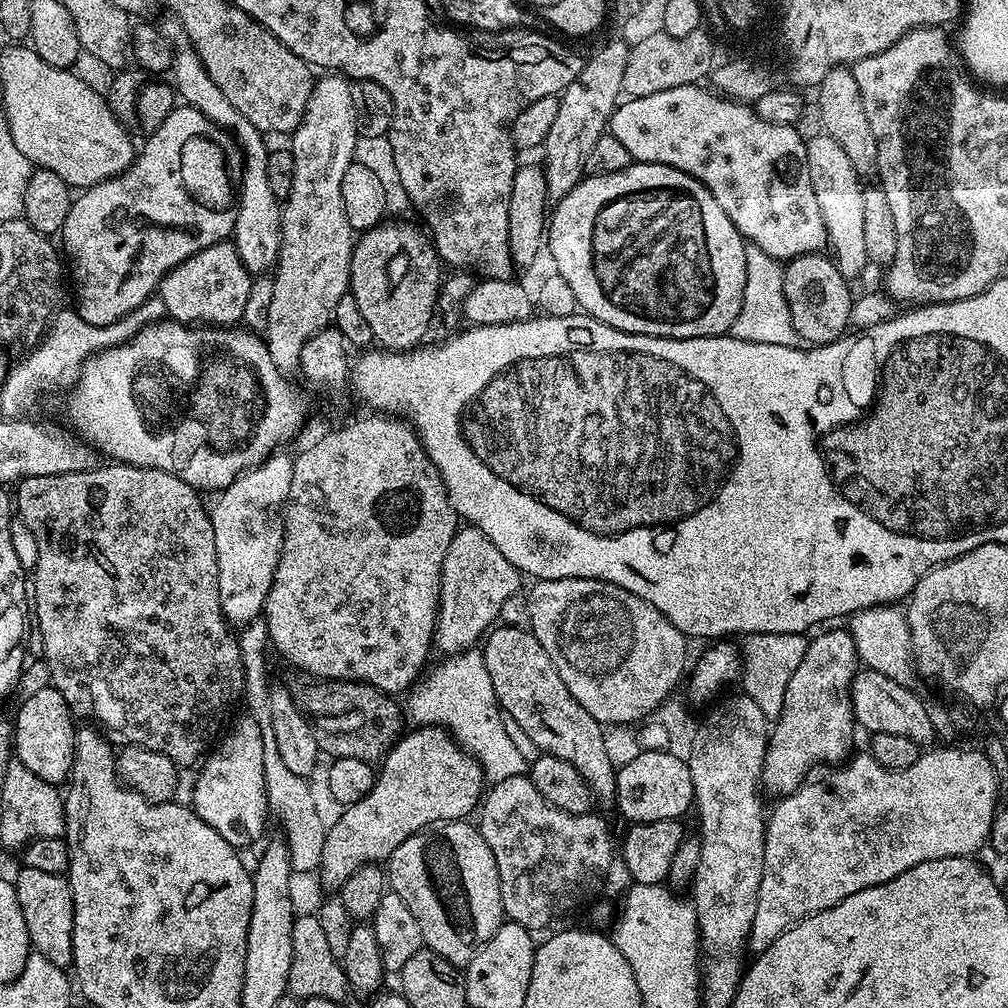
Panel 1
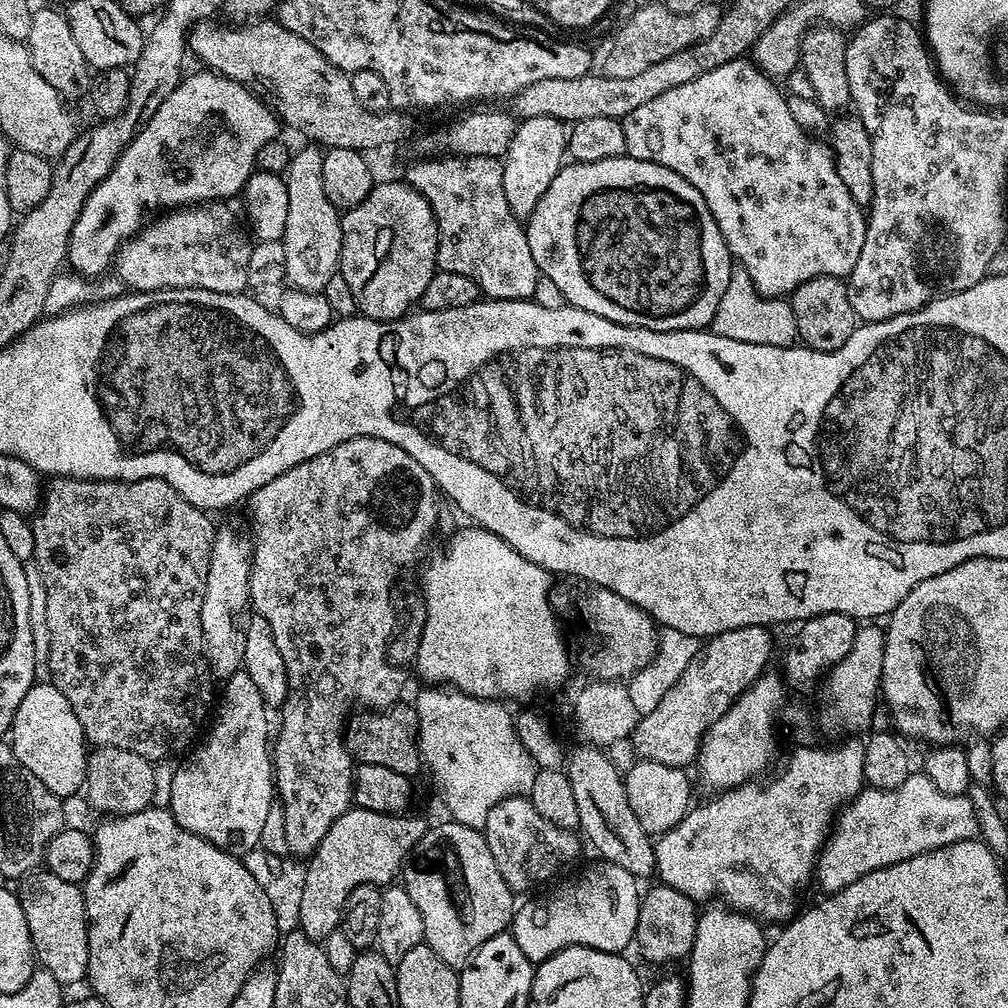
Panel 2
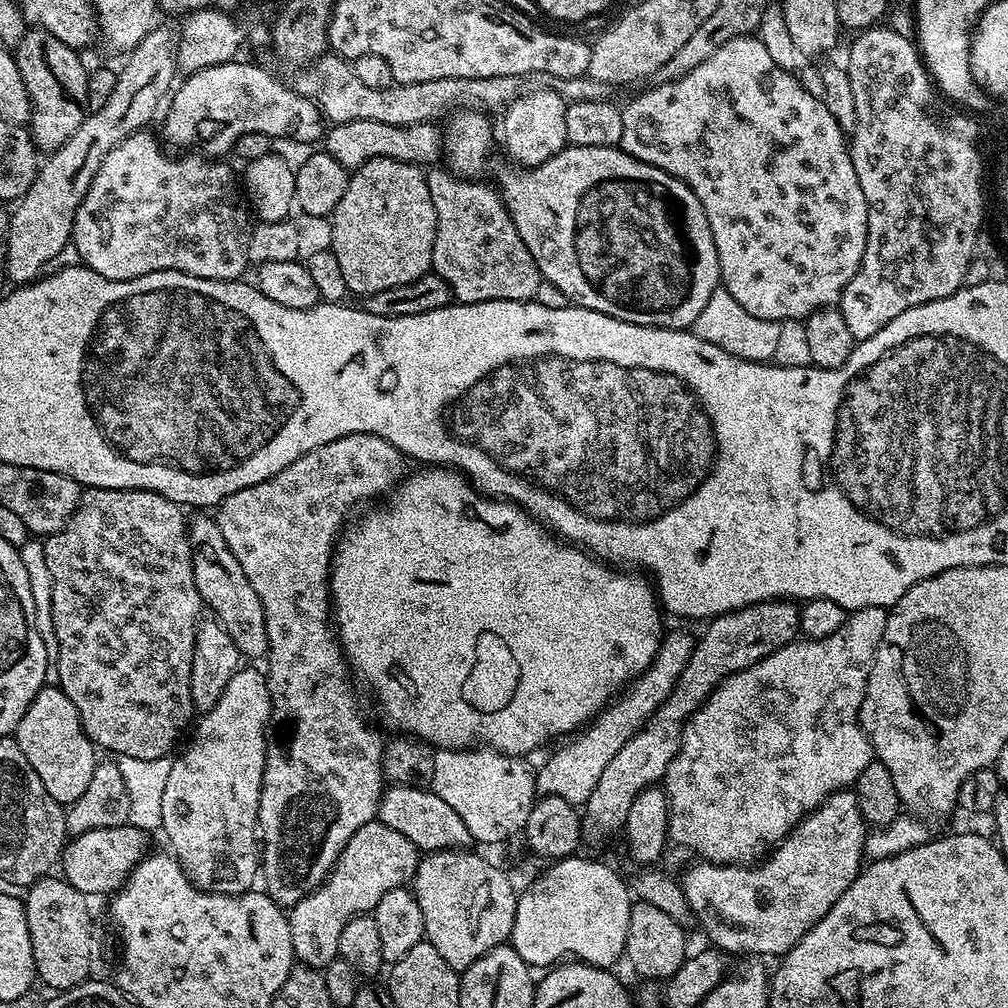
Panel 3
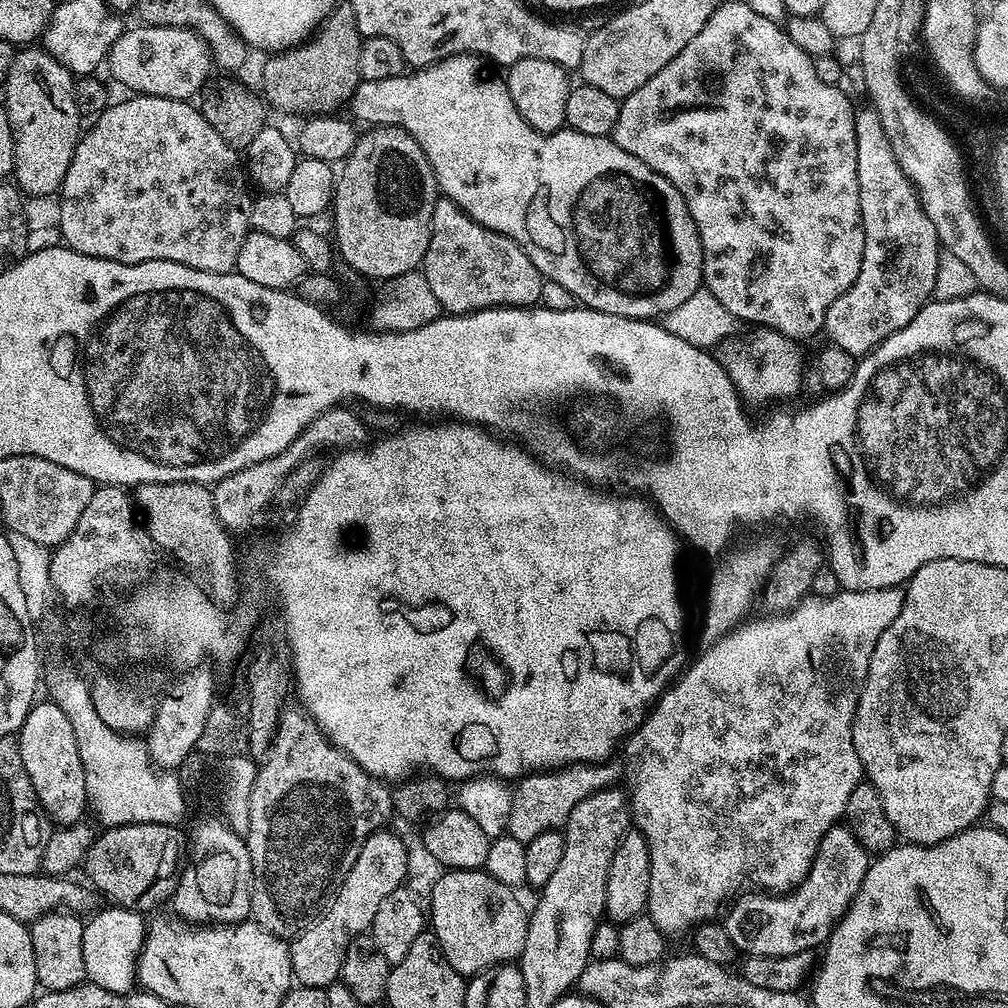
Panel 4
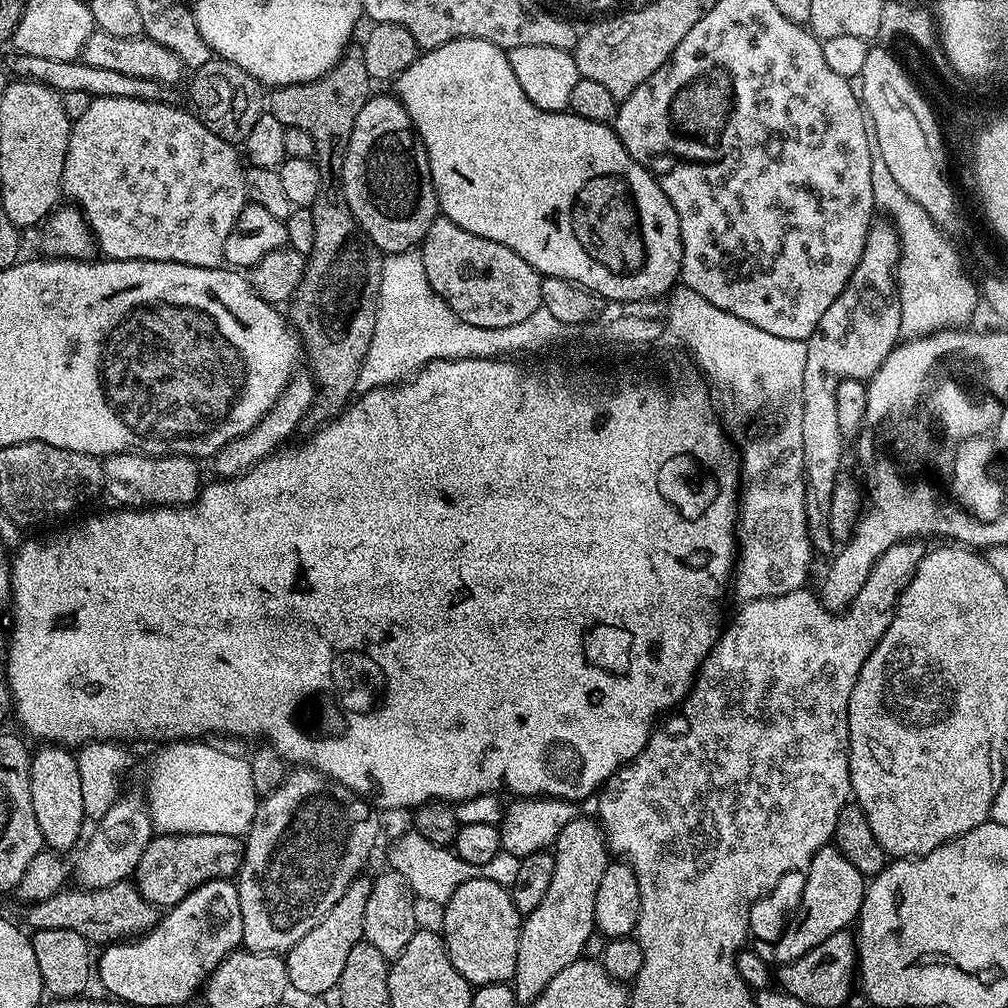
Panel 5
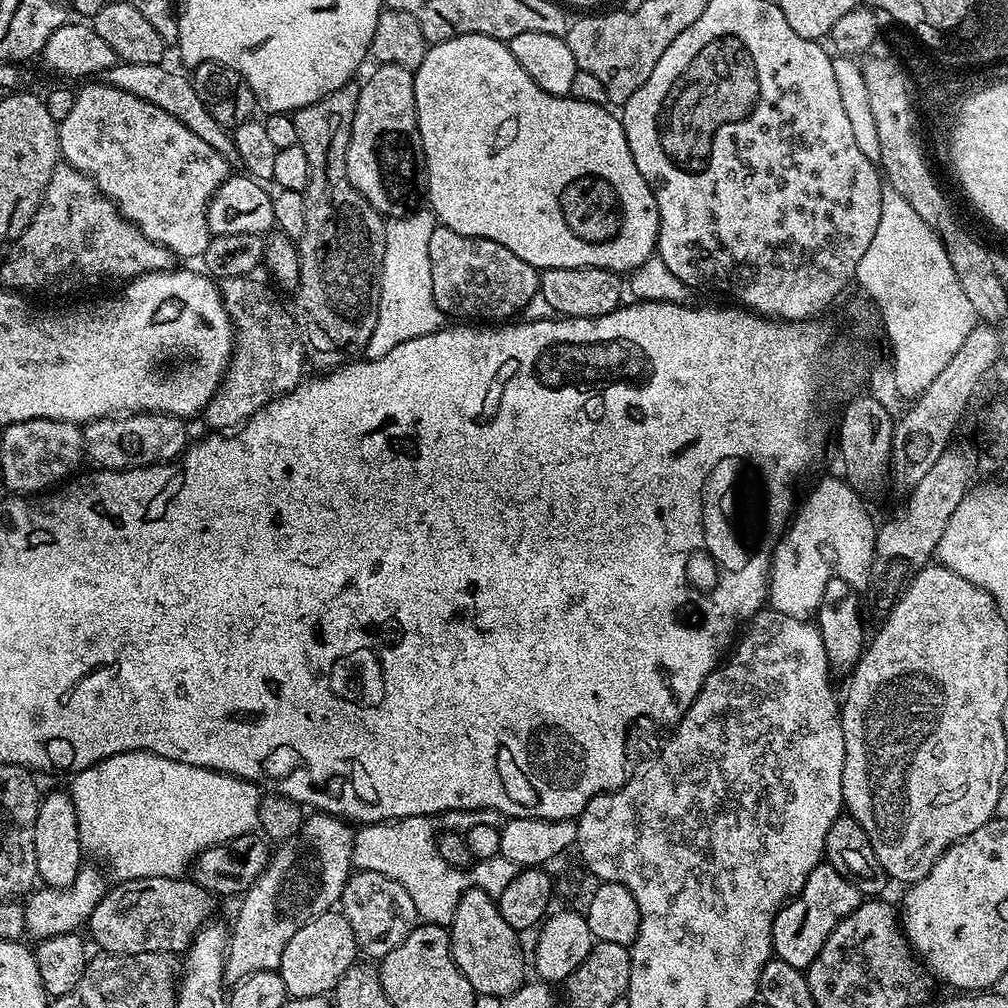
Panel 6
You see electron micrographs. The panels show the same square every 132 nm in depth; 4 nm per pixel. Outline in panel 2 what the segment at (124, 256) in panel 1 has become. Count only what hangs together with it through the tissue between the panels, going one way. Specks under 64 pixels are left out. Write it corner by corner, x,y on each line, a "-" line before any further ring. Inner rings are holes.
199,70
193,76
185,75
175,90
170,94
170,98
166,98
166,102
162,102
162,106
158,106
158,110
154,110
154,114
136,133
134,139
124,148
124,153
116,159
116,165
110,170
110,174
106,174
106,178
102,178
102,182
98,182
98,186
94,186
94,190
90,190
90,194
86,198
86,202
82,206
82,214
78,214
78,222
74,222
74,230
70,234
70,242
68,243
67,263
73,273
77,273
85,278
95,278
100,276
104,271
111,269
114,264
114,257
120,251
122,245
132,239
146,223
144,215
147,212
155,213
156,207
161,204
161,209
171,210
173,208
182,208
185,206
195,206
197,204
207,204
209,202
228,202
231,196
239,197
247,185
247,180
254,173
254,165
256,163
256,155
258,150
262,150
262,146
266,146
266,142
277,139
281,135
281,121
275,112
250,89
242,87
238,82
234,82
225,76
219,76
217,72
211,70

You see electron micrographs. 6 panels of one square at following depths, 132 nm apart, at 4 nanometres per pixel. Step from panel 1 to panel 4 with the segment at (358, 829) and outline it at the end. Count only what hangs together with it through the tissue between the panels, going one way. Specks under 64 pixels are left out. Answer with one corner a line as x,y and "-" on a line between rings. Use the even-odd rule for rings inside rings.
388,831
370,834
366,842
362,842
358,858
354,858
354,866
350,866
340,887
332,893
322,915
291,941
288,953
292,963
292,979
299,987
326,989
337,983
350,942
371,929
374,914
378,914
378,906
382,906
382,898
405,883
408,848

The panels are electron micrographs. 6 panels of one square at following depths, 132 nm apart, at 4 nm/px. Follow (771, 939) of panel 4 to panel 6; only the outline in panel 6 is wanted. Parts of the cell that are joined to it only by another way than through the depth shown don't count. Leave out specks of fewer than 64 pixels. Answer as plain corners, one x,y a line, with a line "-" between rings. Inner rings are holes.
826,862
814,866
800,893
791,902
785,904
774,918
772,951
775,959
795,968
807,970
814,962
814,958
818,958
834,926
838,926
838,922
842,922
842,918
849,916
860,903
862,903
860,891
850,886
850,882
846,882
846,878
842,878
842,874
834,870
834,866

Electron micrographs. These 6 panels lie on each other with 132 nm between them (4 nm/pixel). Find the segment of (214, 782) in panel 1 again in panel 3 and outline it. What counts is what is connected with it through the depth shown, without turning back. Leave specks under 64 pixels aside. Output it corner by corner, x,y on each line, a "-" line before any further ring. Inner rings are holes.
241,666
236,669
236,673
226,682
226,690
222,690
222,698
214,702
214,706
209,712
203,713
195,721
194,729
196,733
192,736
192,745
179,757
173,759
170,766
170,774
166,777
166,790
162,793
162,822
160,828
168,835
168,840
172,843
170,847
171,855
179,860
182,870
188,875
189,882
204,892
221,892
227,896
240,896
243,892
249,891
252,884
257,883
258,873
262,868
262,840
258,835
258,802
262,794
262,778
264,777
264,763
266,762
266,750
268,749
268,736
266,729
269,727
272,718
272,703
270,702
270,690
268,689
268,678
263,671
256,668

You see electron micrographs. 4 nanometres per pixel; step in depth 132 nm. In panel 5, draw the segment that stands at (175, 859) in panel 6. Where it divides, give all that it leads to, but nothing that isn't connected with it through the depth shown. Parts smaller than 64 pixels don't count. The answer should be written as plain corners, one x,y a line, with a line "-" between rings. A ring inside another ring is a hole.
177,740
169,743
165,752
160,752
152,760
152,769
148,772
148,797
146,803
148,812
152,816
152,827
160,834
230,834
231,836
243,837
250,830
250,826
254,822
254,814
256,813
256,805
258,803
258,795
254,790
254,783
251,777
251,766
247,759
240,756
231,756
228,752
223,752
220,748
211,748
211,743
197,742
196,740

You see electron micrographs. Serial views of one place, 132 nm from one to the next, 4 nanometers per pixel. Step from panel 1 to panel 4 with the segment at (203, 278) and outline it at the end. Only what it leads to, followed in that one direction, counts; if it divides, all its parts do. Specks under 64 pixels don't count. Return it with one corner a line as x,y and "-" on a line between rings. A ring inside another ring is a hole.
132,94
127,98
129,100
124,100
121,104
109,103
107,110
91,121
92,129
89,132
87,129
76,142
70,170
66,170
66,178
58,193
58,199
60,199
58,229
63,236
63,243
74,249
75,252
80,252
83,256
93,256
123,264
165,260
182,266
190,266
194,270
202,270
203,272
233,271
238,262
238,250
242,250
242,242
248,237
252,228
251,210
254,201
253,194
248,193
250,180
246,175
241,153
229,146
222,138
222,134
218,134
218,130
214,130
214,126
210,126
210,122
206,122
203,111
197,105
195,108
195,103
139,94

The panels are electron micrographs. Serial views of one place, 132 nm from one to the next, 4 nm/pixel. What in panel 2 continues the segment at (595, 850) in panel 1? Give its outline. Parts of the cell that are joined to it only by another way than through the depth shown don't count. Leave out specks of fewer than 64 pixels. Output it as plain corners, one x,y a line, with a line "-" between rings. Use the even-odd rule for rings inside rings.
527,795
498,802
487,815
482,831
490,846
490,854
494,854
494,862
498,862
498,874
502,874
506,886
516,894
546,883
580,856
581,837
571,828
559,828
546,822
546,818
534,810

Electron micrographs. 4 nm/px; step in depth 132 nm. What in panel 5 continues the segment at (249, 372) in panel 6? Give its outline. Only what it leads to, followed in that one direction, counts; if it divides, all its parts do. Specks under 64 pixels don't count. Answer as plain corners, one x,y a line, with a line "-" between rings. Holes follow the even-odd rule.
304,374
293,375
289,380
284,393
279,396
274,405
265,416
260,420
257,428
251,428
244,436
240,436
234,442
230,442
214,457
216,463
215,475
220,478
231,478
240,475
241,472
247,472
252,465
263,460
265,456
272,455
277,448
285,443
284,440
300,423
304,420
304,415
314,408
314,381
311,375

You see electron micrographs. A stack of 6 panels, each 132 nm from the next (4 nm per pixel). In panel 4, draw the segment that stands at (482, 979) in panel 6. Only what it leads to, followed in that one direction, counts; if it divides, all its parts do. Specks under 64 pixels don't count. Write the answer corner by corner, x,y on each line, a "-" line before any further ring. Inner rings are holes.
453,868
441,871
441,876
432,884
432,897
426,900
426,916
430,921
430,931
436,936
438,946
458,970
458,974
465,978
476,976
495,964
507,964
519,961
522,950
526,946
526,934
528,933
529,913
524,912
520,900
515,891
506,887
502,882
495,880
486,870
462,870

